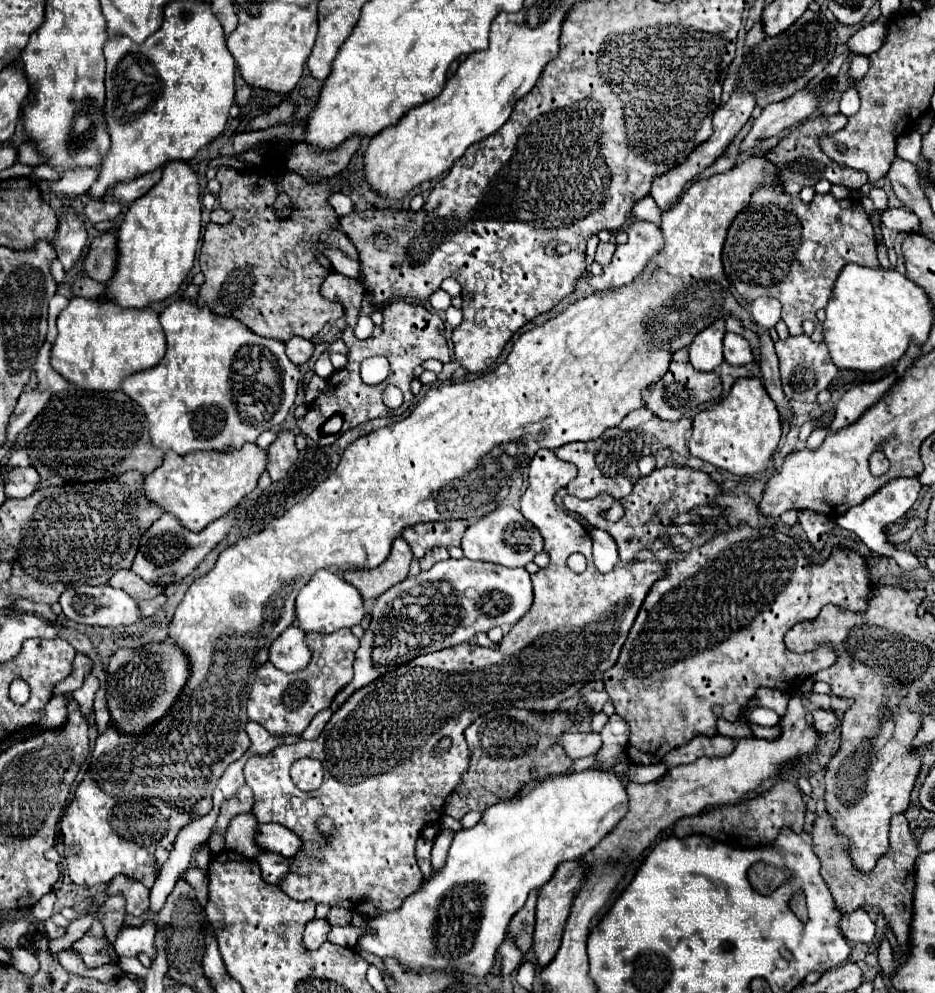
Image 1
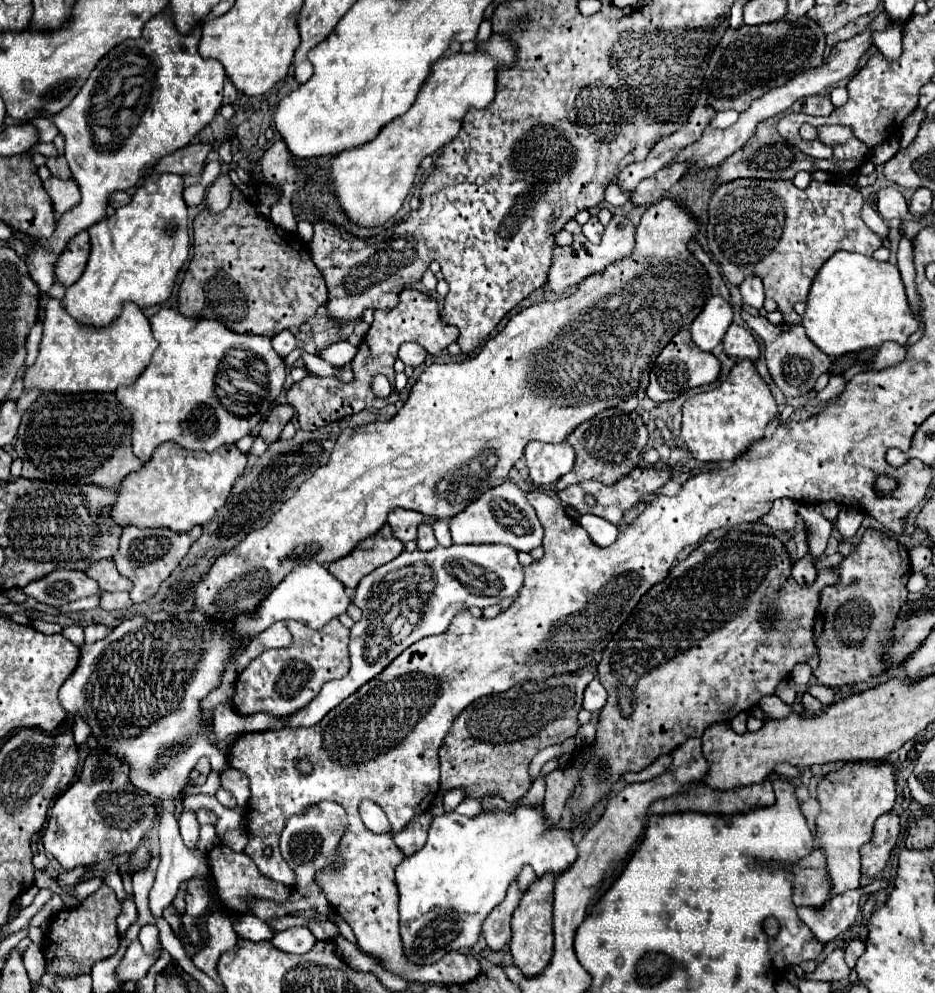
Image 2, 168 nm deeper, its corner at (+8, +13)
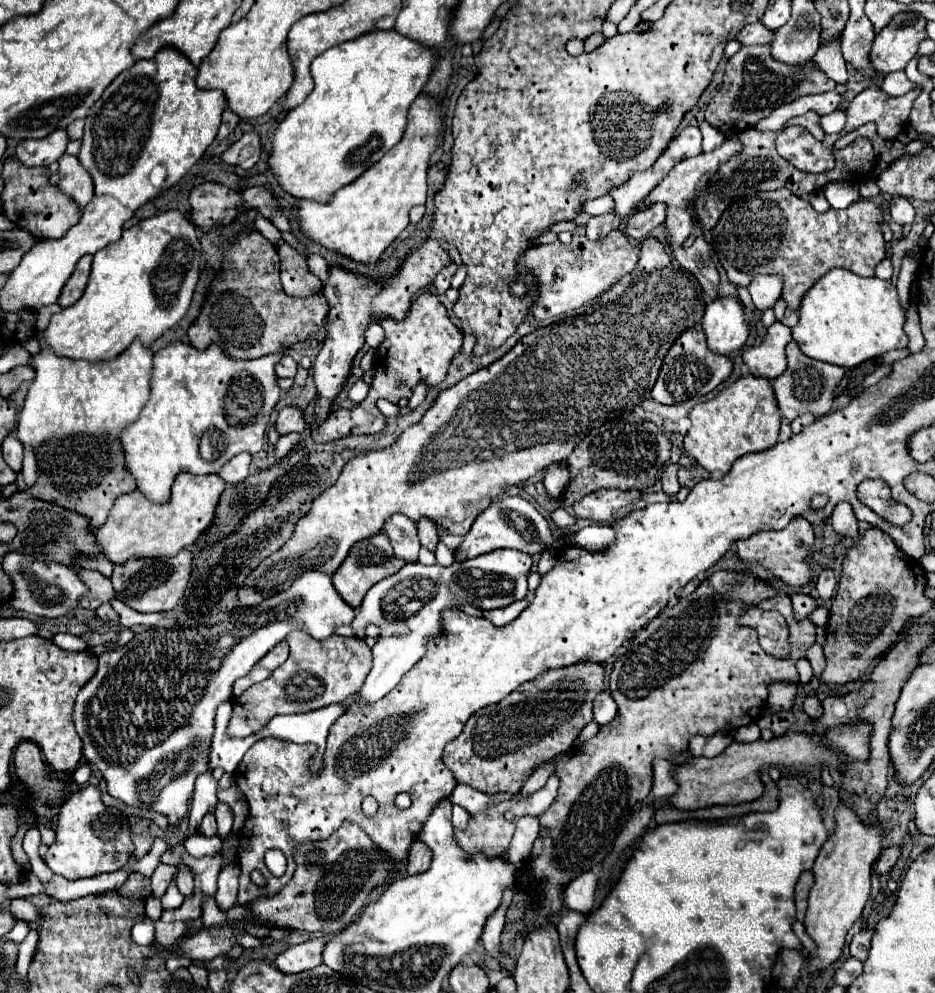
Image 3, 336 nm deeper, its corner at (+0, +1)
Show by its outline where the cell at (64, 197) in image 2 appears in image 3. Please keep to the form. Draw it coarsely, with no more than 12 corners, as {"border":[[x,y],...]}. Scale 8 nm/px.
{"border":[[62,155],[58,187],[78,205],[92,199],[90,173]]}

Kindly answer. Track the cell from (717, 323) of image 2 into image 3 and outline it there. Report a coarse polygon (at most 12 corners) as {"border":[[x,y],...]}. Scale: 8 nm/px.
{"border":[[736,297],[708,303],[702,327],[720,355],[740,351],[752,331]]}

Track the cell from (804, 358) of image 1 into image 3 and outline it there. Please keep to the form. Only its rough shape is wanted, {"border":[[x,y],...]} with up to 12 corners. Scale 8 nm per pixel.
{"border":[[786,347],[772,381],[782,417],[832,409],[844,369]]}

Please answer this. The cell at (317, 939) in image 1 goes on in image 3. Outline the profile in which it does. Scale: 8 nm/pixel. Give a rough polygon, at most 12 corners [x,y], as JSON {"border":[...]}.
{"border":[[328,937],[310,939],[278,955],[276,967],[286,975],[322,963]]}

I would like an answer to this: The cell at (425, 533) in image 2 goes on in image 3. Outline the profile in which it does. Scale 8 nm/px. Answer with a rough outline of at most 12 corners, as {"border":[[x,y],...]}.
{"border":[[418,521],[420,543],[434,551],[438,543],[436,523]]}

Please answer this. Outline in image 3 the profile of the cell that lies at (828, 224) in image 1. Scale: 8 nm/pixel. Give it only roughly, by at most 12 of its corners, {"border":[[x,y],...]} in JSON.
{"border":[[786,189],[740,199],[712,229],[734,285],[784,277],[796,311],[830,269],[874,275],[882,211],[816,213]]}

